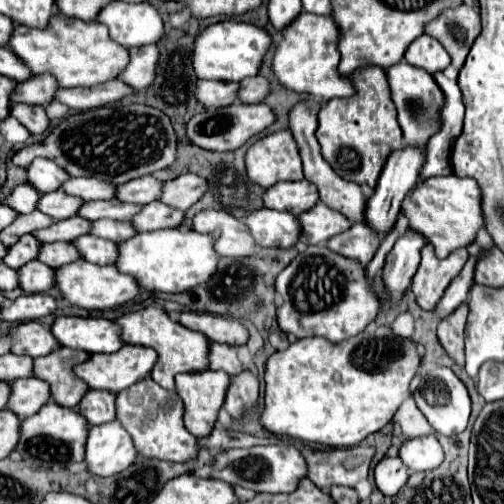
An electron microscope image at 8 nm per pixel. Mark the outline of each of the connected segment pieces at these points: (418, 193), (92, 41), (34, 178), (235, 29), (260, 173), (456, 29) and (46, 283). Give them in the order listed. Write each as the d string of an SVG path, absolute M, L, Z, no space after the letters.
M455 174L429 178L417 184L417 188L403 200L403 210L409 218L409 226L435 246L439 258L447 258L453 250L473 244L477 232L483 228L481 190L473 178L459 178Z
M63 14L53 16L47 30L17 26L9 40L9 48L31 68L33 74L53 74L61 88L87 88L103 84L117 78L129 62L129 50L117 42L111 42L107 26L97 20L83 22Z
M37 158L29 166L27 172L29 172L29 184L33 184L41 194L59 190L63 186L63 182L67 182L71 178L61 166L57 166L55 162L51 162L47 158Z
M223 20L207 30L203 30L193 48L193 68L201 80L223 80L223 82L241 82L243 78L255 76L261 68L263 56L271 46L271 36L265 28Z
M289 130L267 134L257 140L245 156L247 176L263 188L285 180L303 180L299 148Z
M461 4L455 10L445 10L439 18L429 22L425 34L439 40L451 56L451 64L461 70L475 38L479 36L479 30L479 14L471 6Z
M33 260L19 268L19 284L25 294L47 292L55 288L55 270L39 260Z

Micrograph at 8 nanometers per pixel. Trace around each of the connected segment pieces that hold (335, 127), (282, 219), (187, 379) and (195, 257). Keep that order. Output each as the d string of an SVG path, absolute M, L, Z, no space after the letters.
M381 66L359 68L353 72L353 84L357 88L355 96L333 98L325 108L319 110L317 140L321 144L323 158L341 178L375 188L383 162L387 162L387 154L403 146L403 134L397 124L397 110L391 102L385 70Z
M253 210L243 218L249 226L257 246L271 246L271 248L293 248L299 242L301 226L299 220L291 212L277 212L277 210Z
M205 370L205 372L193 372L193 374L179 374L175 378L177 384L177 394L185 404L185 428L197 436L197 438L205 438L211 434L217 416L219 416L219 408L225 402L225 394L227 394L227 386L229 386L231 376L227 376L225 372L215 372L215 370Z
M181 228L171 230L155 230L155 232L139 232L137 236L125 240L119 244L119 258L115 266L131 274L139 280L141 288L145 290L157 290L157 292L187 292L203 282L209 282L211 274L215 274L215 266L219 262L219 254L215 252L215 234L199 234L195 230L183 232Z

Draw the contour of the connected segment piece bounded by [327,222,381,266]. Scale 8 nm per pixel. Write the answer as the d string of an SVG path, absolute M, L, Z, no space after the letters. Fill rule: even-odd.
M355 222L349 230L333 236L327 242L327 246L337 254L359 260L363 266L367 266L371 262L371 258L375 256L379 242L381 240L375 238L375 234L371 234L371 230L367 230L367 226L363 226L363 222Z

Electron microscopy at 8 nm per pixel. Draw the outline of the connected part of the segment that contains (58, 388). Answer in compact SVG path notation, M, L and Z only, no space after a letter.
M59 348L47 356L35 358L35 376L51 384L51 396L57 404L75 408L77 402L87 394L89 386L75 376L73 366L81 364L91 354L83 354L83 350Z

